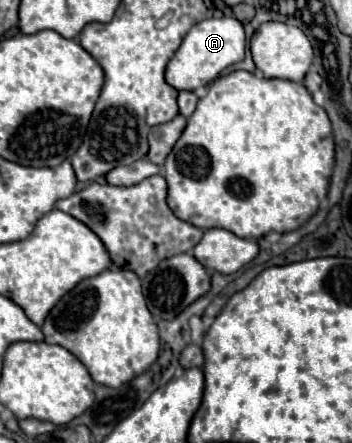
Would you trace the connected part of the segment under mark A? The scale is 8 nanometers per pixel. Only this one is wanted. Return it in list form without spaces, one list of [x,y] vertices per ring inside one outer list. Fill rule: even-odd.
[[[231,16],[209,18],[209,20],[195,24],[187,32],[179,50],[175,52],[175,56],[169,60],[165,68],[165,80],[169,86],[173,86],[179,92],[181,90],[195,92],[197,88],[205,88],[207,84],[211,84],[221,74],[221,70],[225,70],[227,66],[241,62],[243,56],[245,56],[243,24]]]

